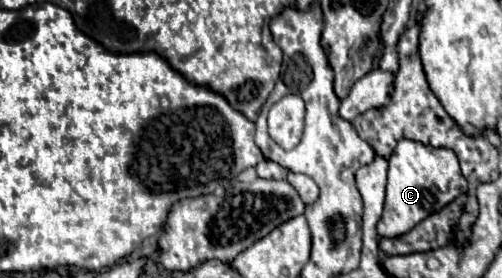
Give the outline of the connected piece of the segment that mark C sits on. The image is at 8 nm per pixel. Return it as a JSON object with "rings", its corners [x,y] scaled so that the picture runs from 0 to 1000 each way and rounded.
{"rings":[[[797,500],[773,572],[773,665],[765,766],[753,802],[757,853],[793,853],[813,838],[845,781],[876,759],[884,737],[932,687],[928,644],[916,622],[912,565],[896,536],[869,536],[833,507]]]}

